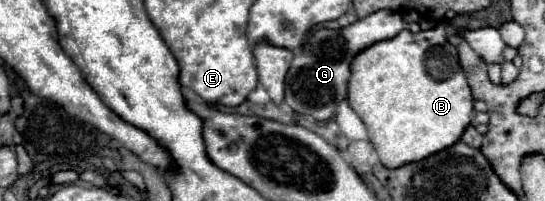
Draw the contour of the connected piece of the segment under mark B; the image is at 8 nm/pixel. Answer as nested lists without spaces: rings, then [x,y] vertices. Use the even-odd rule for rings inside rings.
[[[439,23],[431,31],[401,31],[391,41],[375,43],[361,51],[351,63],[349,95],[351,109],[361,117],[369,131],[369,139],[387,169],[397,169],[415,163],[455,145],[473,121],[473,97],[459,67],[455,47],[447,41],[447,25]]]

